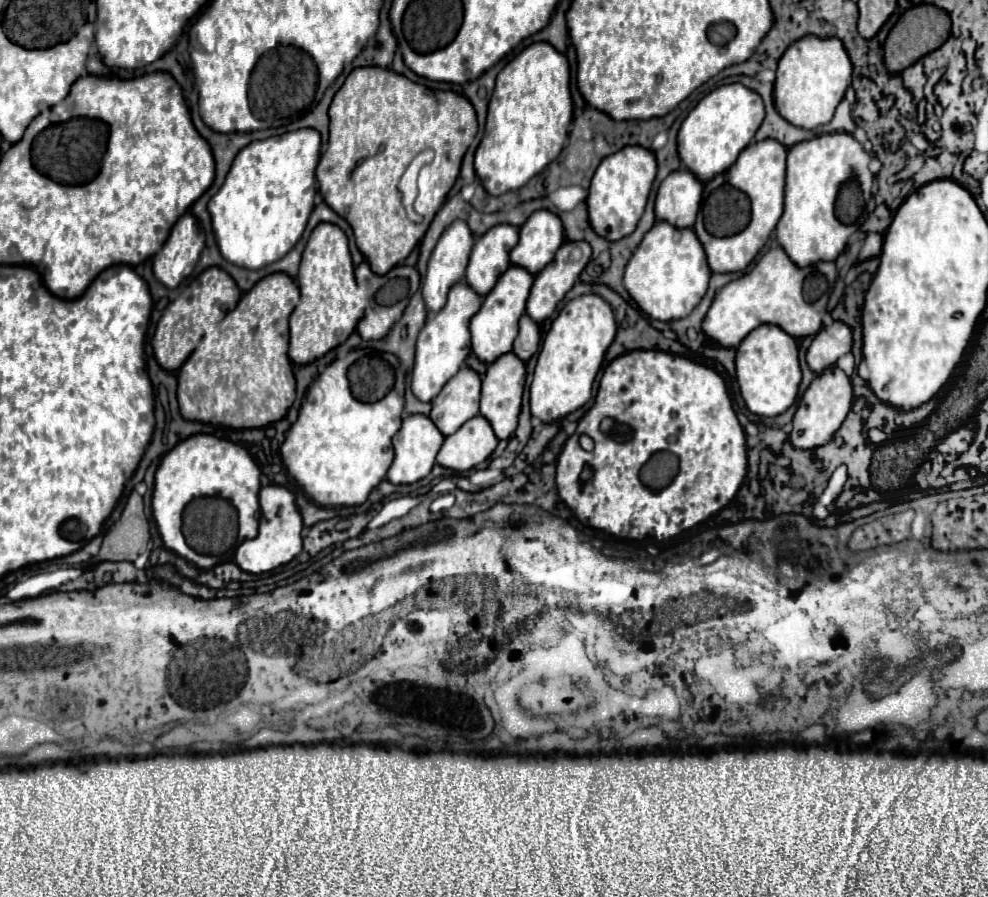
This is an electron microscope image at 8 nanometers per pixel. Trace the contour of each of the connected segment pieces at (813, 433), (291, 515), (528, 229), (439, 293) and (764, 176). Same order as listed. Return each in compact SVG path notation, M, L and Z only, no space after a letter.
M831 366L825 368L805 390L799 408L793 416L793 430L791 430L791 444L795 448L803 448L803 450L813 450L821 444L827 444L833 434L837 432L837 428L843 424L847 412L851 410L853 404L853 388L851 388L851 380L849 376L839 368L839 366Z
M269 484L259 490L259 504L261 504L261 520L259 520L259 534L253 540L241 542L241 546L235 550L235 562L241 570L251 574L269 572L281 564L291 562L303 548L303 518L295 504L295 494L287 490L285 486Z
M535 210L519 228L519 242L511 250L511 262L537 274L553 260L563 242L565 236L559 216L551 210Z
M455 220L439 238L435 250L431 252L431 260L429 260L429 266L427 266L427 276L425 276L425 282L423 282L423 300L427 304L427 310L431 312L439 312L443 308L443 304L447 302L447 292L449 288L459 282L465 274L465 268L467 268L467 262L469 262L469 254L471 254L471 248L473 248L473 242L475 242L475 236L473 232L467 228L467 224L463 224L463 220Z
M775 140L749 144L737 162L721 176L705 182L703 204L695 232L713 272L745 270L765 246L784 207L787 148Z

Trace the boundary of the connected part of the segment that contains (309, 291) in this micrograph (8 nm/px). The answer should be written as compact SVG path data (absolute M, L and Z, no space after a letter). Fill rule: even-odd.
M329 222L315 226L303 250L297 282L301 288L301 298L289 320L289 358L295 364L309 364L345 342L363 316L363 302L357 294L347 236L339 226Z

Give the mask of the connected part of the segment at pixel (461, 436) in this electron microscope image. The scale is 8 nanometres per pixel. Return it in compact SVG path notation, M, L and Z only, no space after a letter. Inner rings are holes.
M475 416L467 420L467 424L463 424L455 434L445 438L437 454L437 464L457 472L471 470L491 456L497 442L499 440L491 424L487 424L483 416Z

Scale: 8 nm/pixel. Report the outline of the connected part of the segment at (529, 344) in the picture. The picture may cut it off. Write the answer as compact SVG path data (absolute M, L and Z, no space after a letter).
M523 314L521 320L519 320L519 336L513 344L513 352L523 362L527 362L539 350L539 342L541 342L539 324L535 320L531 320L527 314Z

